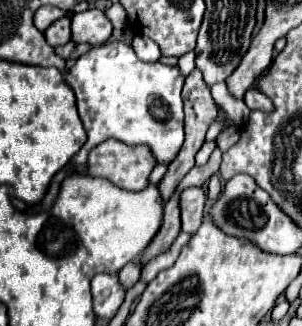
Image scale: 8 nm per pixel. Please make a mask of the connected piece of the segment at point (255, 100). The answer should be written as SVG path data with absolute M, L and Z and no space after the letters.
M255 86L245 92L243 100L251 110L261 110L261 112L273 112L275 110L273 102L267 96L263 96L263 92L259 88L255 88Z

